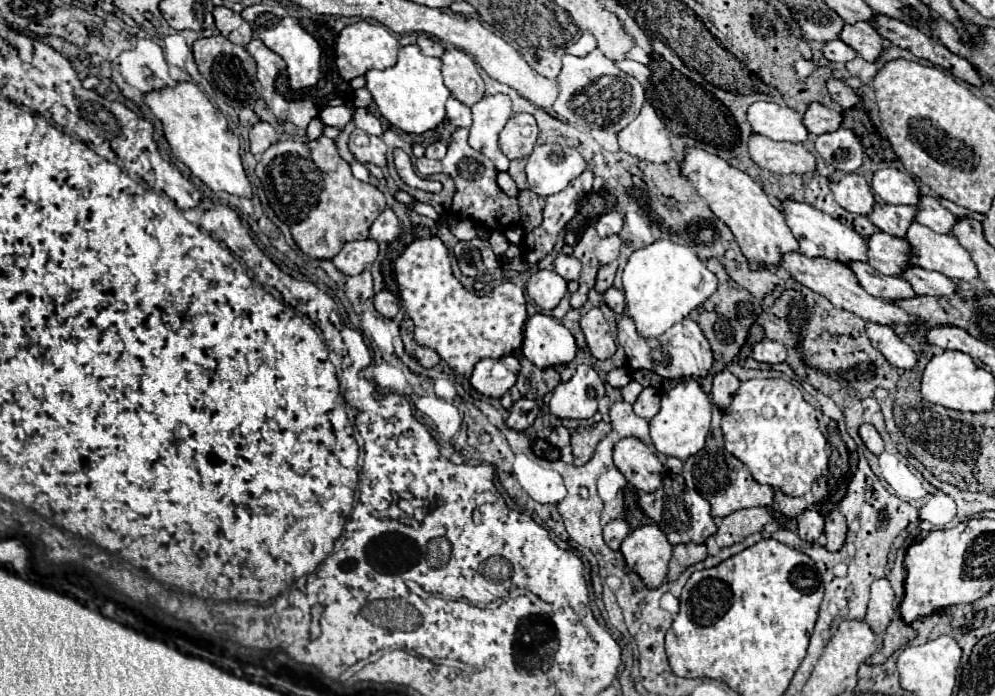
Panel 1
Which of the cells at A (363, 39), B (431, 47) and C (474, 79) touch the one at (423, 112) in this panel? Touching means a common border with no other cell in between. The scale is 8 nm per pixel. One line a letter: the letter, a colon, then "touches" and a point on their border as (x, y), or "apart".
A: touches (387, 67)
B: touches (426, 55)
C: touches (443, 78)

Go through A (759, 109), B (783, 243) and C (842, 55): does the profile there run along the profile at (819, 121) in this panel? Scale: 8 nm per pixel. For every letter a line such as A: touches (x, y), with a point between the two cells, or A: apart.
A: touches (803, 124)
B: apart
C: apart

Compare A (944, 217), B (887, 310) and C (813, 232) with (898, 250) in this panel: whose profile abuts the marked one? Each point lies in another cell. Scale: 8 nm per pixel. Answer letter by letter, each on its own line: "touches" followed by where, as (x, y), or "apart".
A: apart
B: apart
C: touches (866, 249)

